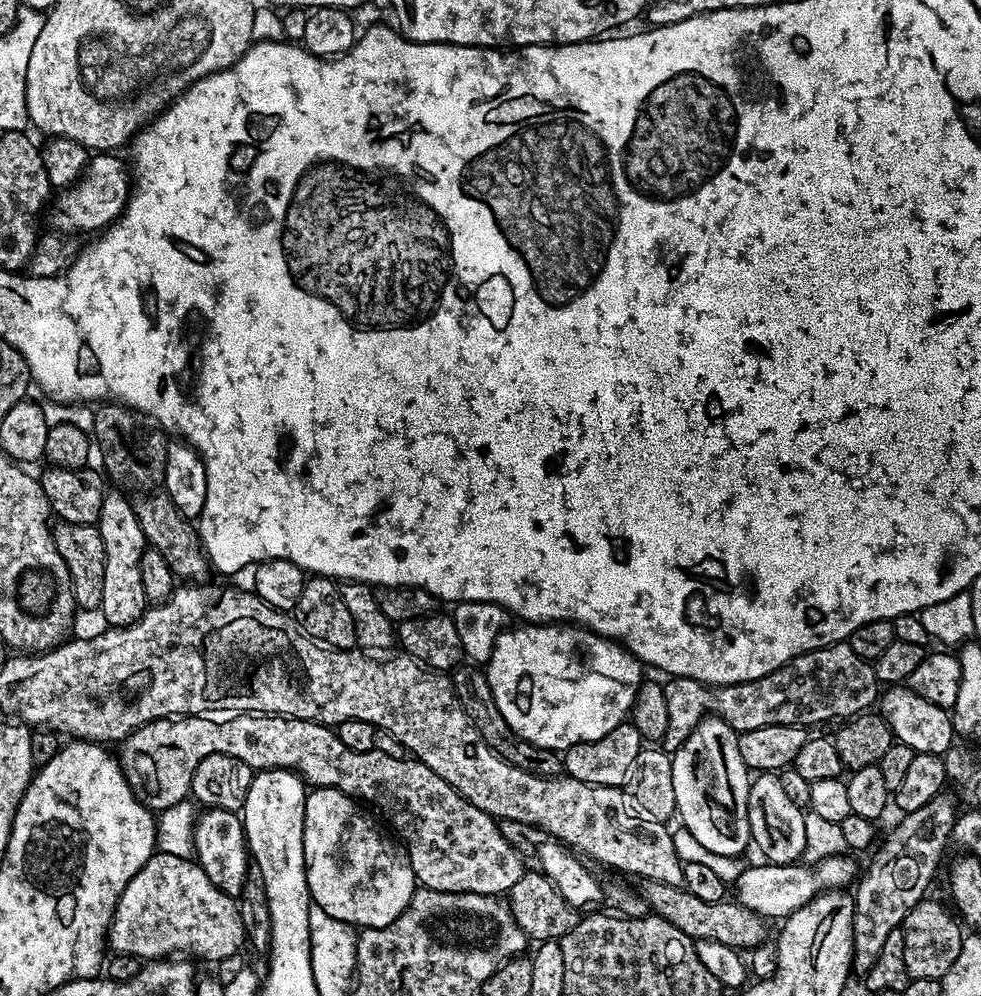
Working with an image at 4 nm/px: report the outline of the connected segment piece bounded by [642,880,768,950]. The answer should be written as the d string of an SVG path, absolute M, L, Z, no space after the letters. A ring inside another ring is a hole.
M645 880L642 887L642 895L649 909L666 922L678 926L678 930L692 937L693 941L722 942L737 950L751 950L765 943L767 936L764 935L768 932L767 926L764 925L767 924L765 917L739 902L728 898L718 902L702 902L702 898L694 898L694 894L690 894L681 886L670 886L657 880Z

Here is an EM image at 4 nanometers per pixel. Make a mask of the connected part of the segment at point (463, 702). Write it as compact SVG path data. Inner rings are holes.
M461 666L455 669L451 673L450 683L462 710L466 710L470 722L476 727L478 734L482 734L486 746L490 746L490 750L494 750L494 754L498 754L506 762L510 762L530 774L538 774L539 776L561 775L561 753L552 752L549 748L534 746L530 742L526 742L526 738L514 734L514 730L510 730L510 722L506 722L506 718L502 718L502 710L498 710L498 702L494 702L494 690L490 690L487 671L480 666L468 667L472 668Z

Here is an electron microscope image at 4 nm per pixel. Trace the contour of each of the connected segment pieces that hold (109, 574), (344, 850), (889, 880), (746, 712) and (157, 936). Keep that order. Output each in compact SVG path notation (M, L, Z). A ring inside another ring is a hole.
M105 491L100 513L96 518L96 528L102 538L104 547L104 573L100 586L99 615L104 615L104 624L114 628L124 628L134 623L143 614L146 597L142 586L142 570L140 559L146 547L142 534L142 526L138 526L138 518L134 518L132 500L123 491Z
M312 788L304 798L304 857L308 893L312 895L313 905L330 914L330 918L341 920L345 926L363 930L390 926L390 922L406 910L410 898L416 893L418 881L408 853L359 807L363 808L353 797L337 788Z
M948 795L935 796L926 802L926 806L922 806L922 810L901 815L900 825L893 830L892 837L884 845L879 845L880 853L873 858L872 865L865 872L863 869L854 888L856 913L852 935L852 967L857 973L868 973L887 936L897 932L906 914L910 914L916 903L929 895L928 887L940 868L944 851L950 845L958 815L957 797Z
M846 642L831 644L825 648L810 650L806 654L795 656L790 663L784 664L778 670L750 682L709 687L694 678L673 676L665 679L663 686L666 690L669 725L666 728L666 738L662 741L662 747L669 754L678 751L686 742L686 738L694 734L696 727L709 713L722 717L738 734L750 730L762 730L762 726L794 726L795 724L813 726L812 724L824 724L827 720L839 721L841 718L859 716L877 703L882 692L882 685L876 678L873 661L858 658L858 654L854 654L854 650Z
M157 851L122 890L106 944L115 955L136 956L142 962L177 954L188 958L200 955L204 960L217 962L239 953L245 947L246 937L239 903L210 882L195 859Z

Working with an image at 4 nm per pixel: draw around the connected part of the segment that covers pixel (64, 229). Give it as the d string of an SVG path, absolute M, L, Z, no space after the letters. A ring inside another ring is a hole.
M93 155L89 159L88 165L85 166L84 173L80 175L80 179L75 184L63 189L51 201L46 217L48 216L49 222L52 223L49 225L55 231L61 234L77 234L76 232L96 234L107 228L124 211L133 186L129 165L125 161L123 164L116 156L119 155Z

